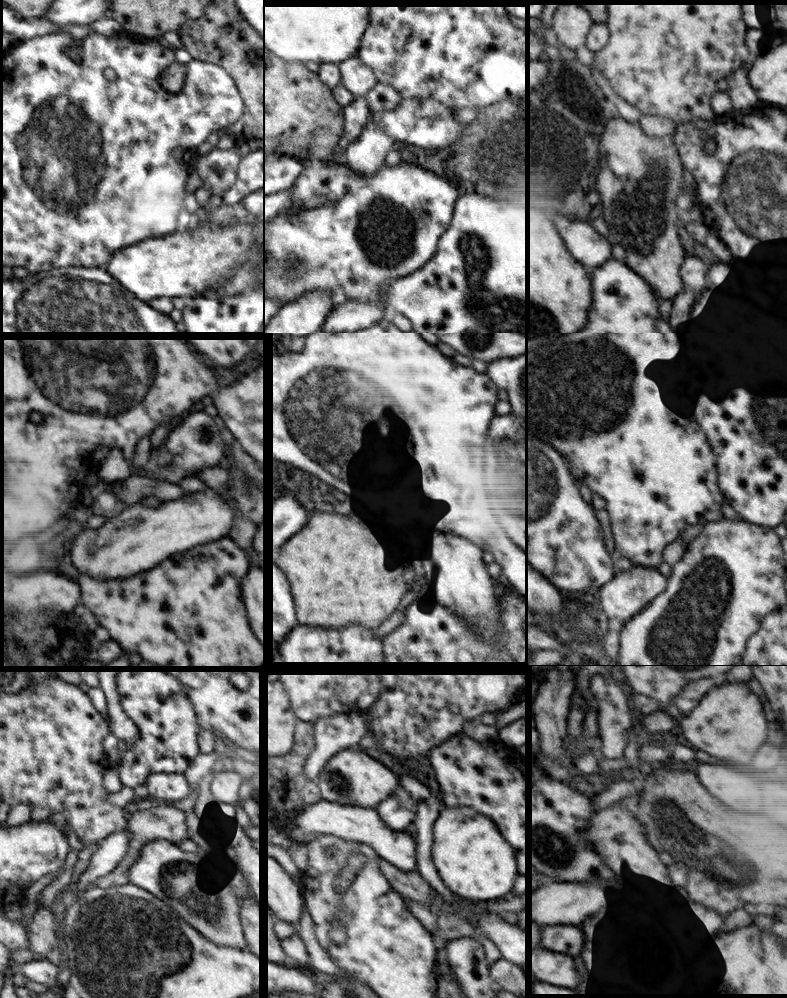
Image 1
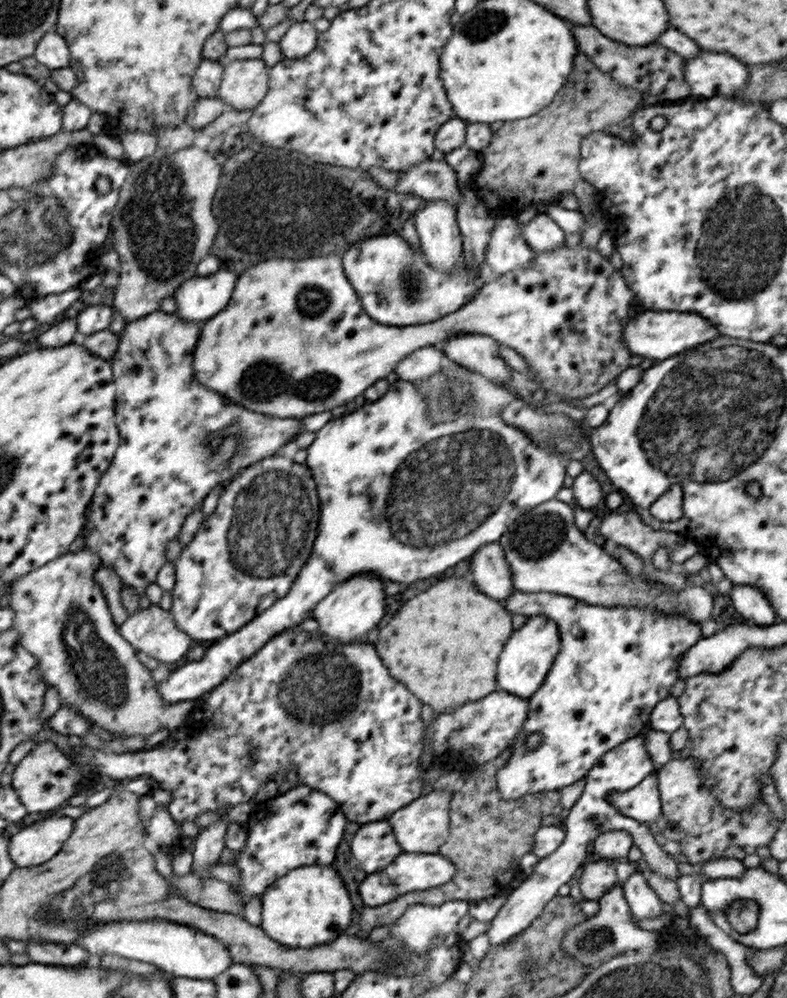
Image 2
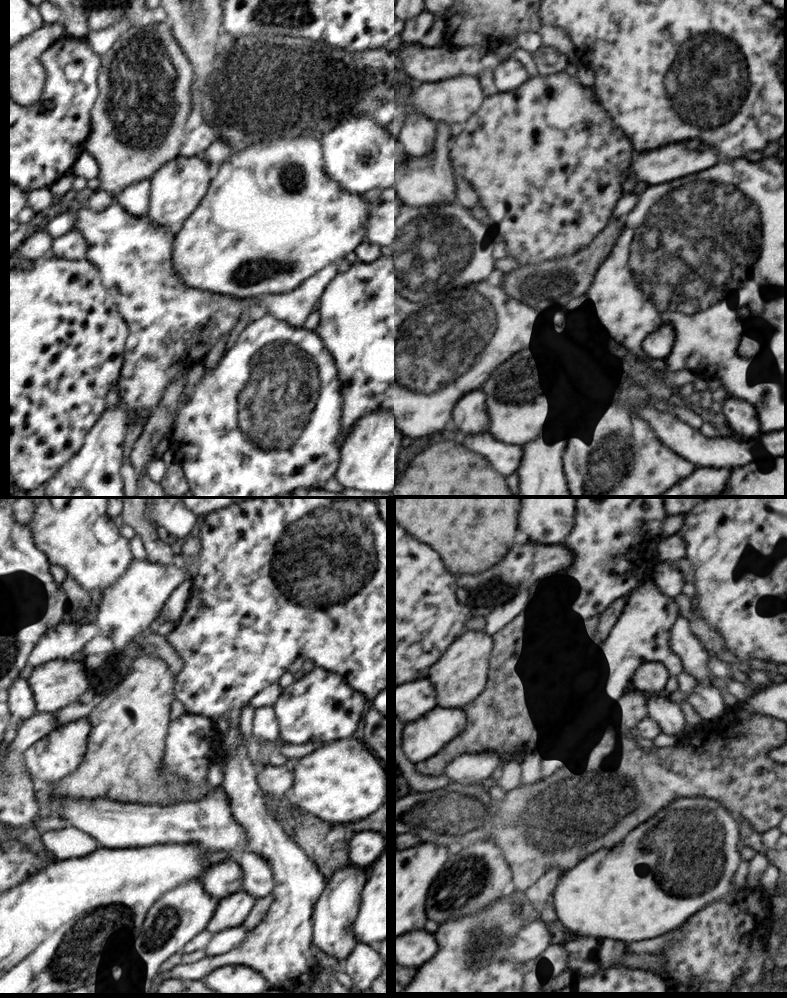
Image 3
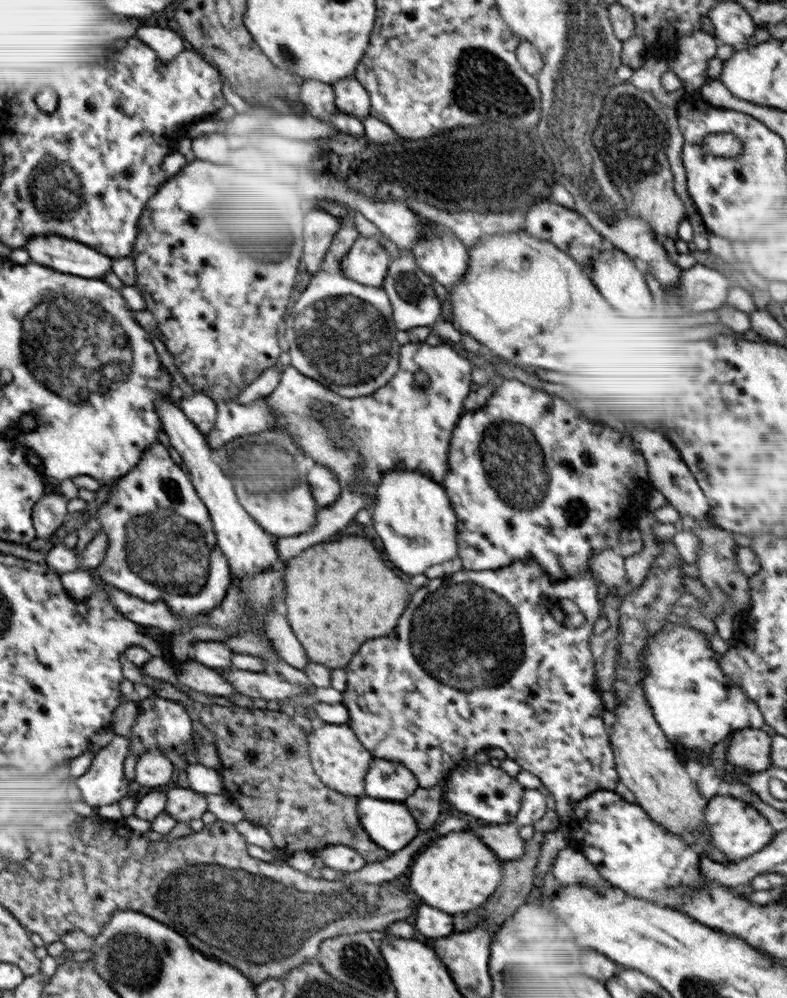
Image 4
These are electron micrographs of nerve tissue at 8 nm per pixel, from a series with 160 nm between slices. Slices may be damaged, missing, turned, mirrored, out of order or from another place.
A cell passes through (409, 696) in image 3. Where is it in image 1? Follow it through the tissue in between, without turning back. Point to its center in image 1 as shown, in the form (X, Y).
(399, 812)

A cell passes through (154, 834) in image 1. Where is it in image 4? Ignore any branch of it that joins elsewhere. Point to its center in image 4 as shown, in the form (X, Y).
(183, 805)

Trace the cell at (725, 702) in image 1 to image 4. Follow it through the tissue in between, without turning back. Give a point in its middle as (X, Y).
(750, 750)

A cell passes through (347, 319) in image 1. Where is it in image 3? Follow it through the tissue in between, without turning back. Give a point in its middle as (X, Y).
(391, 208)

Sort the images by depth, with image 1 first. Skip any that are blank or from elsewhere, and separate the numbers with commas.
1, 2, 3, 4

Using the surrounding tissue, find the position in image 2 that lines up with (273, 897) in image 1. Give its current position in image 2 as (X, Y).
(502, 949)

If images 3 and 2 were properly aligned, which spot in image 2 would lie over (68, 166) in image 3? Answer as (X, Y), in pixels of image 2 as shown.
(84, 270)

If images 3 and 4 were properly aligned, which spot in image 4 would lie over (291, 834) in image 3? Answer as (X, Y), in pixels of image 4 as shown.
(514, 911)

